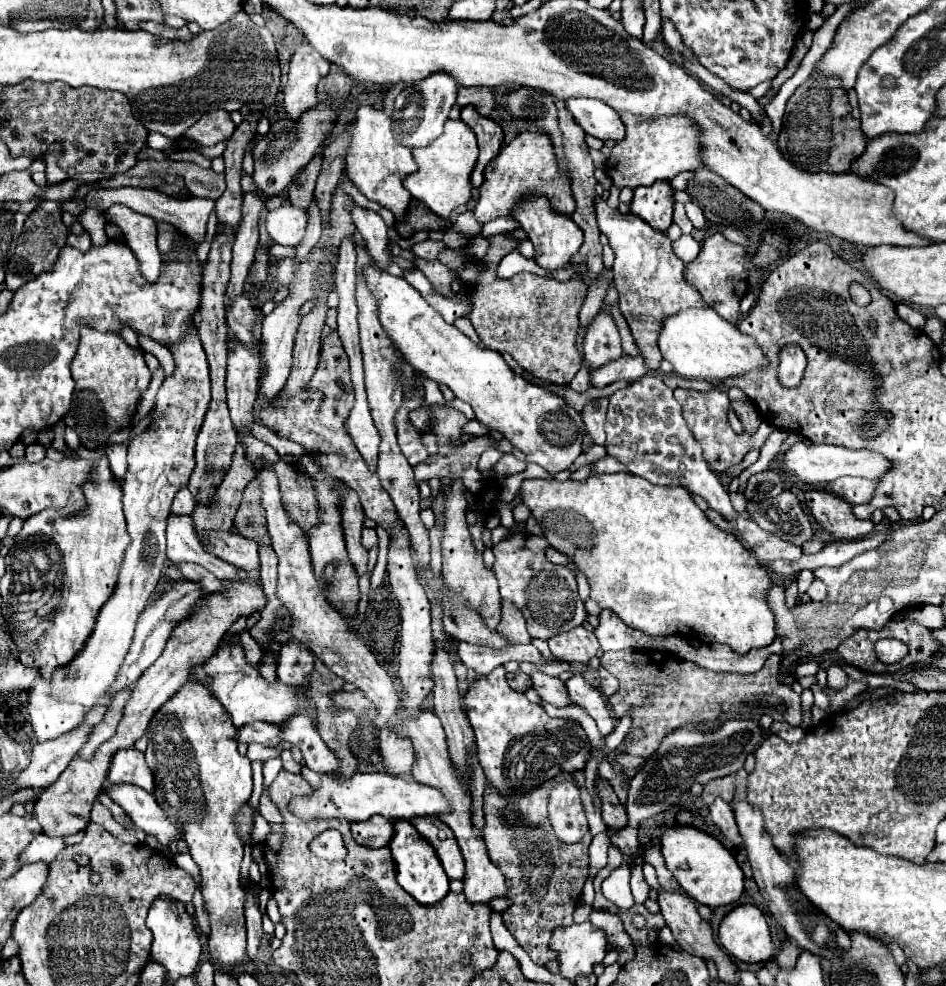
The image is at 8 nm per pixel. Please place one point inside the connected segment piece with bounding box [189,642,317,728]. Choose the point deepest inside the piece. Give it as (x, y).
(240, 688)

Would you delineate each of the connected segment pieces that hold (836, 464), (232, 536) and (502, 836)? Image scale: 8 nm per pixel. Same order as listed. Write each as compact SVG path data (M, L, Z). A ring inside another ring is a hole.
M795 442L795 446L785 452L783 464L799 480L809 482L809 484L821 484L821 482L825 484L825 482L833 482L835 478L843 478L843 476L859 476L867 480L877 480L891 468L891 462L887 462L883 454L875 454L873 450L851 450L851 448L827 446L827 444L805 446L803 442Z
M209 532L207 534L207 542L203 544L203 548L209 554L215 554L217 558L239 566L247 572L251 570L259 570L259 554L257 554L257 542L243 538L241 534L235 532Z
M559 772L555 778L543 782L539 788L527 794L507 796L499 794L487 782L483 794L485 844L491 862L505 876L507 898L513 900L513 906L503 912L503 922L519 946L539 966L545 966L555 958L555 952L549 948L551 930L555 930L555 926L573 924L573 910L581 902L581 890L589 870L587 848L593 836L587 834L575 844L565 844L555 838L547 818L549 792L557 782L563 780L573 780L573 776L569 772Z

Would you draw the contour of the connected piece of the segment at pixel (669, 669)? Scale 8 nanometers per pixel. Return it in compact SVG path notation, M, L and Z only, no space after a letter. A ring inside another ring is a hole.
M635 648L605 652L601 664L619 680L619 690L613 696L609 696L613 718L621 720L625 714L631 714L633 718L631 728L639 726L643 730L643 738L639 742L631 742L631 746L619 748L625 750L627 754L647 758L673 730L691 726L701 728L707 722L725 720L727 716L755 722L763 714L769 714L773 720L799 726L803 718L801 696L795 694L789 686L779 684L777 680L779 662L781 662L779 656L769 656L765 666L755 674L729 674L701 668L695 662L687 662L677 656L667 656L667 652ZM739 682L741 688L733 688Z

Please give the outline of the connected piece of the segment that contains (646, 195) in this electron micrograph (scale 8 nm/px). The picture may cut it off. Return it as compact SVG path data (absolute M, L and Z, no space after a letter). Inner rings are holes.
M655 182L655 186L647 188L637 188L633 202L631 202L631 212L643 218L651 228L665 232L671 222L673 222L673 198L675 190L671 188L671 182Z

